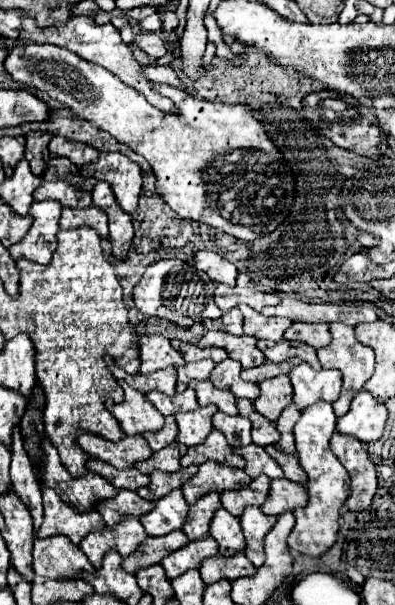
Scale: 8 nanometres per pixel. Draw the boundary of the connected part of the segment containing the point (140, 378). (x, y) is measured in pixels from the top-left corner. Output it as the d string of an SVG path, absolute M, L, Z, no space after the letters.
M105 357L111 373L115 379L123 379L125 383L129 383L133 389L139 389L141 393L149 393L149 391L161 391L165 395L173 395L175 393L175 381L177 381L177 373L175 373L175 367L165 367L165 369L159 369L155 373L149 373L149 375L141 375L141 373L135 373L135 375L129 375L125 373L115 361L111 361L113 357Z

